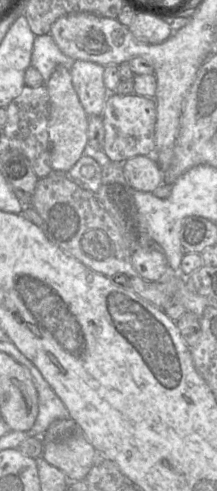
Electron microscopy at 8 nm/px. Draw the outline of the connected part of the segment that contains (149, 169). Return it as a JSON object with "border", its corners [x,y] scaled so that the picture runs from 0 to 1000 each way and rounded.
{"border":[[[631,316],[567,330],[567,352],[608,385],[700,391],[751,373],[751,350],[705,316]]]}

